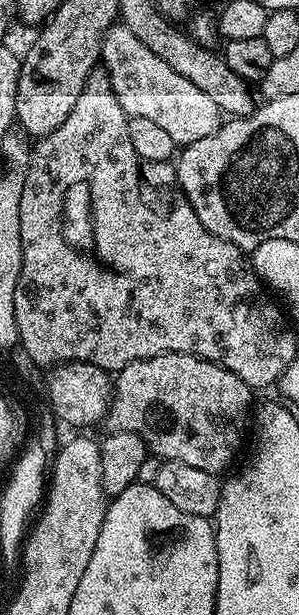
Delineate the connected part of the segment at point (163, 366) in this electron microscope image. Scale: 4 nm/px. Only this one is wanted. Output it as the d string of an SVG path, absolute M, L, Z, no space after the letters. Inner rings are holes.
M165 352L164 354L153 356L147 360L137 360L128 366L117 369L116 375L112 380L112 399L110 401L110 411L106 413L105 423L107 425L111 424L109 427L113 429L113 431L136 434L146 443L147 449L163 461L179 460L180 462L188 462L188 466L196 466L196 470L222 474L222 471L233 462L234 455L237 454L238 447L242 444L242 435L244 435L245 432L247 435L248 421L252 416L250 396L252 396L252 389L240 378L236 378L236 374L232 374L227 368L222 368L210 360L203 360L201 356L189 356L183 352Z

